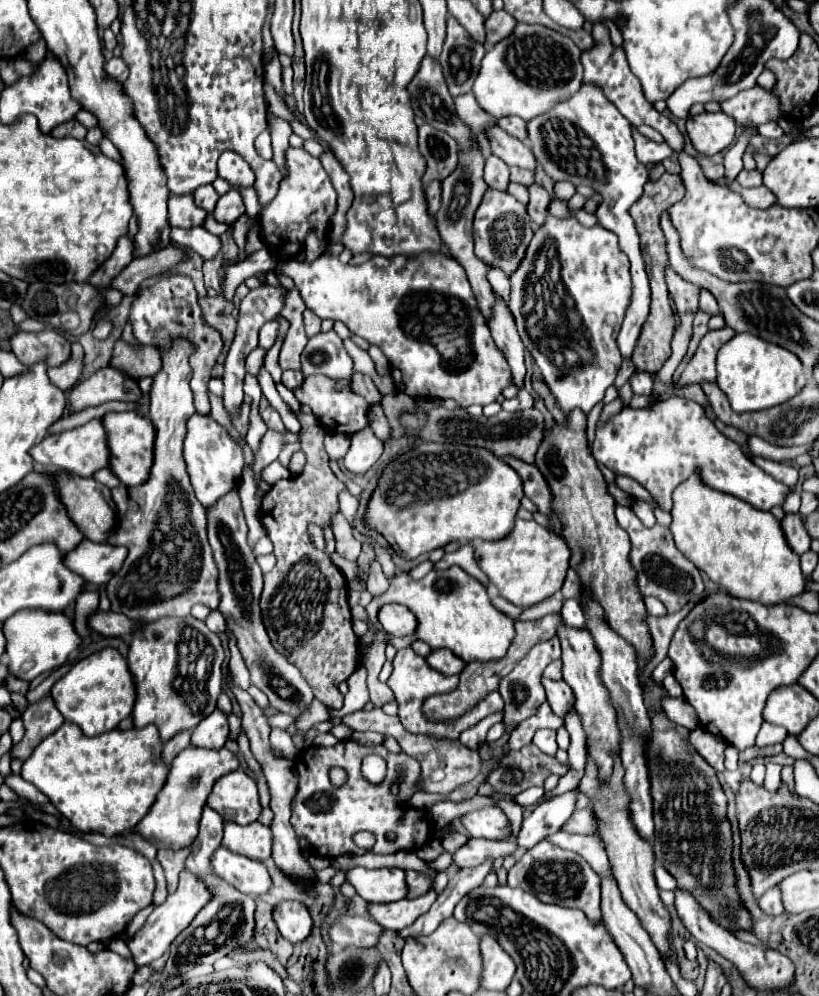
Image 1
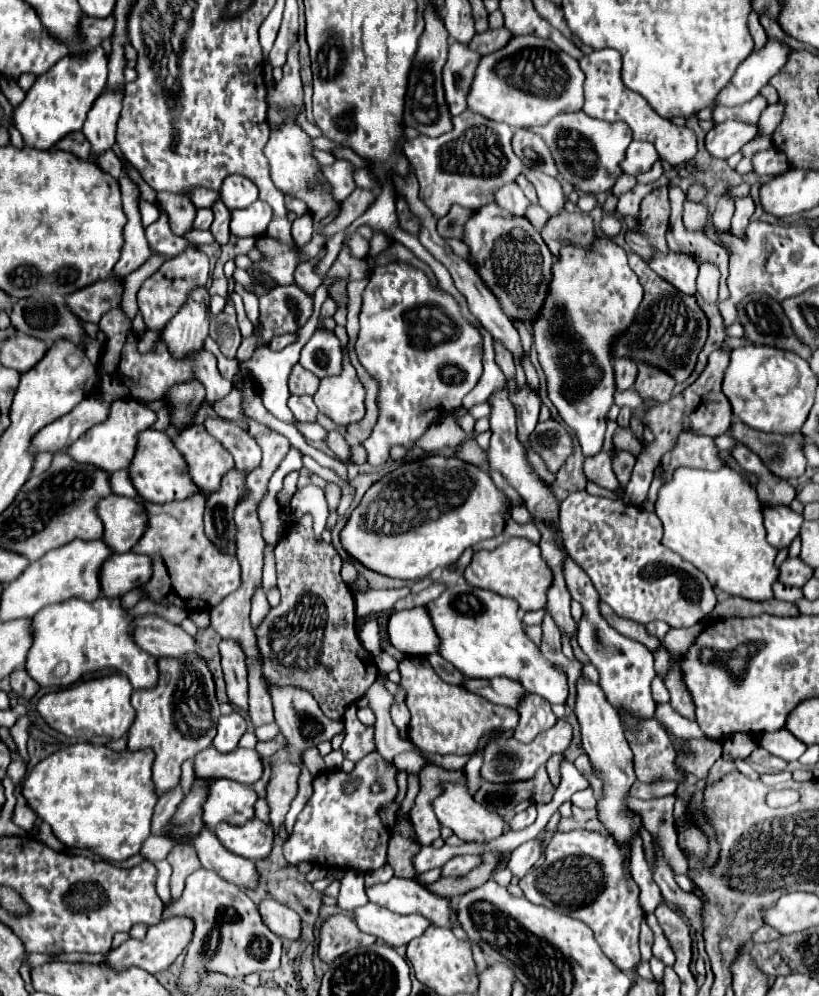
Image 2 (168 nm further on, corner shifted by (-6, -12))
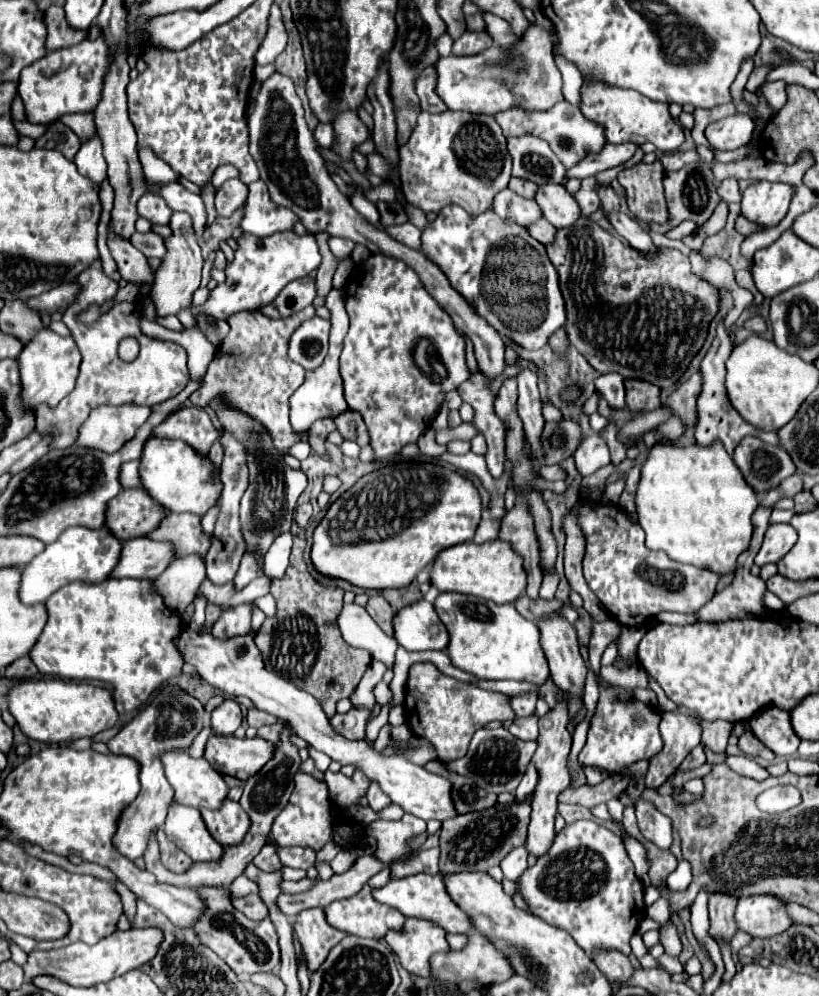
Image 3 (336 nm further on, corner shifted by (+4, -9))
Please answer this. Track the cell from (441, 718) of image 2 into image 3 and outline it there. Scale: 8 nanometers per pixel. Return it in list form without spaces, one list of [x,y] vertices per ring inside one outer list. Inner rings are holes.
[[[433,663],[413,665],[409,669],[407,685],[409,687],[423,687],[421,689],[423,699],[417,699],[415,707],[409,705],[409,701],[407,701],[409,715],[417,715],[417,719],[419,719],[419,723],[413,723],[413,733],[427,737],[435,745],[441,761],[461,759],[477,729],[489,725],[491,721],[507,721],[513,717],[507,695],[485,691],[481,687],[445,677]]]

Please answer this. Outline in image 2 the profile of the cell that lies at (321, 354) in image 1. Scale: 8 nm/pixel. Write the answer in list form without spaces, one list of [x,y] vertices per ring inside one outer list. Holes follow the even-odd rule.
[[[315,330],[311,340],[303,346],[299,364],[313,372],[317,378],[337,376],[343,370],[343,356],[339,340],[329,330]]]

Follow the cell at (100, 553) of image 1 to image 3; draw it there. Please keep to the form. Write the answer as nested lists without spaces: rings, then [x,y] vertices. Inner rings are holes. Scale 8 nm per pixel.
[[[149,537],[129,539],[123,543],[121,559],[113,569],[111,577],[157,579],[167,569],[173,557],[173,543],[153,541]]]

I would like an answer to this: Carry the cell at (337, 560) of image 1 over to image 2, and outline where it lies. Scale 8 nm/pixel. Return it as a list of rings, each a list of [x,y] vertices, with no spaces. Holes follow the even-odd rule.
[[[307,484],[303,488],[299,488],[291,500],[291,520],[299,520],[301,517],[309,513],[313,516],[313,532],[317,542],[321,542],[321,532],[325,530],[325,522],[329,516],[327,510],[327,502],[325,502],[325,494],[319,486]]]

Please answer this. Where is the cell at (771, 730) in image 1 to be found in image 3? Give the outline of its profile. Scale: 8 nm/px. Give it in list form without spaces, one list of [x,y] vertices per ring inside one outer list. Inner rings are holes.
[[[765,707],[765,711],[753,715],[751,729],[773,753],[783,757],[795,755],[801,743],[789,723],[789,711],[781,711],[779,707]]]

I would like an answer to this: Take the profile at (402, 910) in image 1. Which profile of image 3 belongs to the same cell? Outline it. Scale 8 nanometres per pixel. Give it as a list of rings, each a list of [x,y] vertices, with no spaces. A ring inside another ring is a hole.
[[[365,885],[355,897],[329,903],[323,911],[331,927],[357,937],[381,939],[389,929],[399,931],[405,923],[405,917],[399,911],[373,899],[369,885]]]

